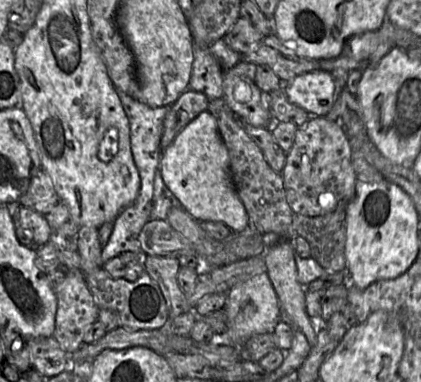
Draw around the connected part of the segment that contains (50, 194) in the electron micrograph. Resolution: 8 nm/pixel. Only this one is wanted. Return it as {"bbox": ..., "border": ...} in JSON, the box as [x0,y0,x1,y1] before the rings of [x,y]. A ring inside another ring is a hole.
{"bbox":[16,168,60,215],"border":[[[41,168],[31,178],[28,189],[17,202],[19,208],[16,208],[16,210],[20,211],[20,207],[26,207],[46,215],[60,201],[51,178]]]}

